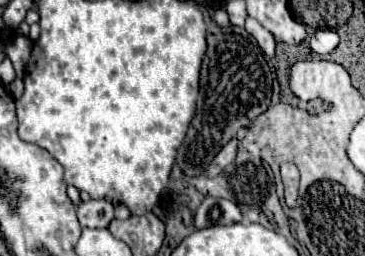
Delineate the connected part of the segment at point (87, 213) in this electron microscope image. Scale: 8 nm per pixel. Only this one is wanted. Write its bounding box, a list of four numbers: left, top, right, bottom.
[77,200,113,228]

